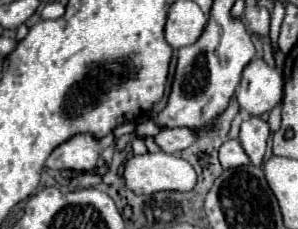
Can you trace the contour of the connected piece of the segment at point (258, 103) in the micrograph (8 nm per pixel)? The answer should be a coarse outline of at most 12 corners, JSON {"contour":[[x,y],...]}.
{"contour":[[264,60],[242,72],[236,100],[262,116],[282,100],[282,74]]}

